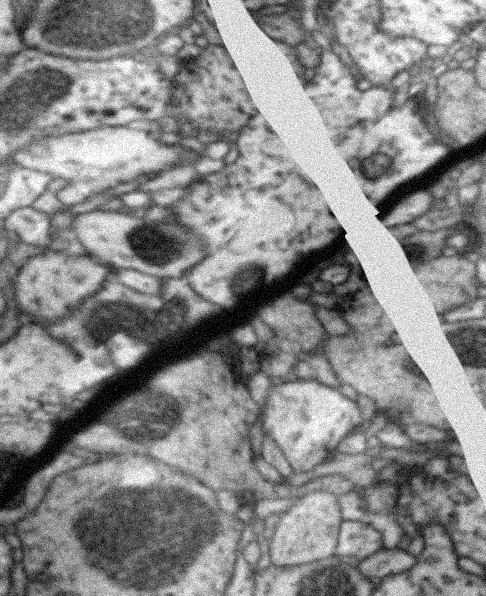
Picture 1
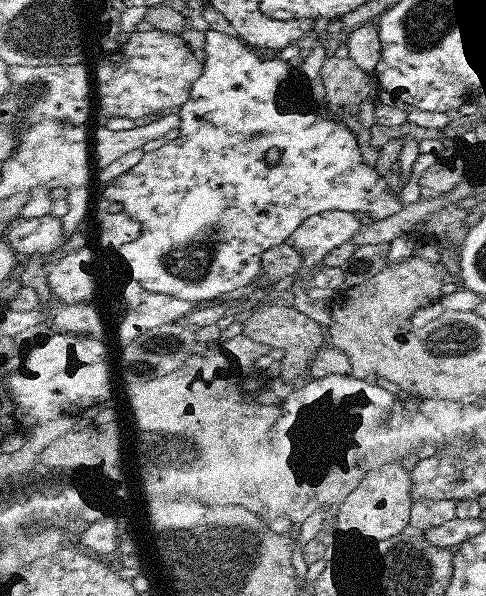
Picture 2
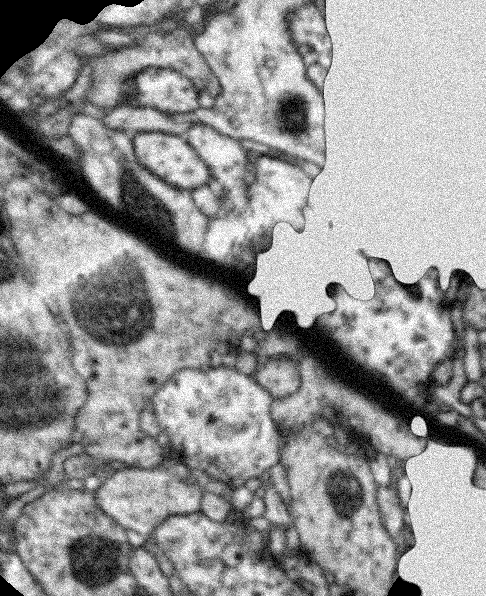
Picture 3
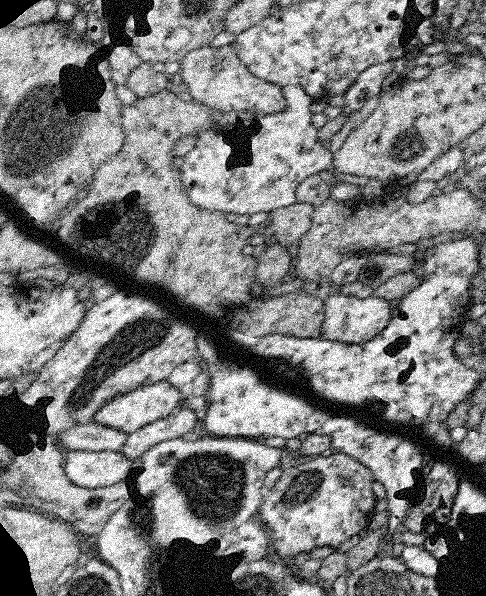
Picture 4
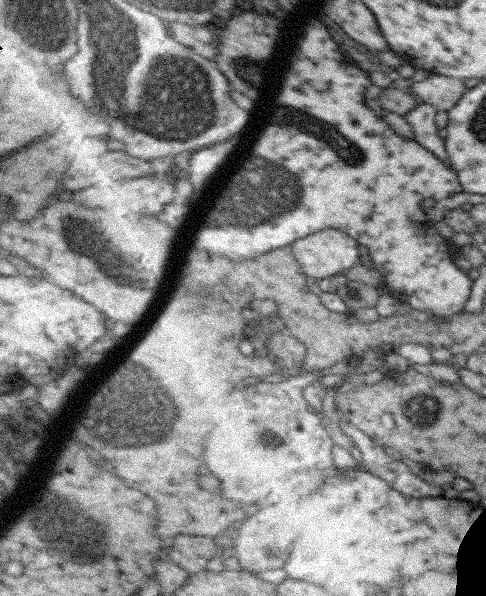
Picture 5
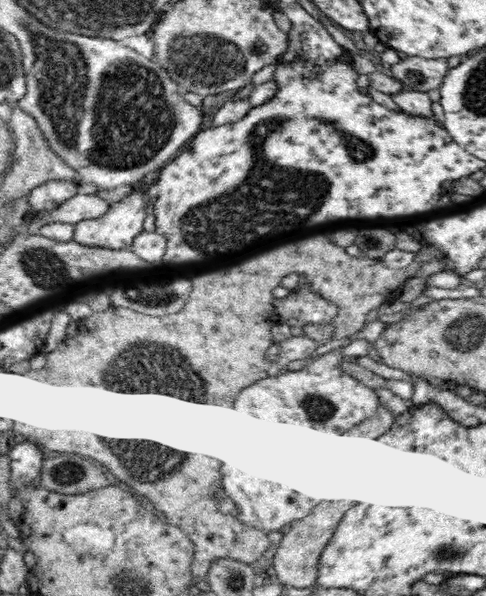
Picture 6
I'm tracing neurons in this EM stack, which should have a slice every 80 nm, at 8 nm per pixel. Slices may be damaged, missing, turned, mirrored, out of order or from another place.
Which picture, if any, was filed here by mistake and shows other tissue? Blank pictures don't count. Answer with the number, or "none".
none

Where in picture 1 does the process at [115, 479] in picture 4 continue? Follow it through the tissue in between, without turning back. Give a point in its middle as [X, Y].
[35, 227]

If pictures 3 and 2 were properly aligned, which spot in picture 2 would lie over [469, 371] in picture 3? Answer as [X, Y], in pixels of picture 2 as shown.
[387, 124]

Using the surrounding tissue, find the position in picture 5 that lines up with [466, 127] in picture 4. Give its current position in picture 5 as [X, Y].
[484, 412]

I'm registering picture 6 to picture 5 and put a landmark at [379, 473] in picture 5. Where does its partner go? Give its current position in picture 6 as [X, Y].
[434, 409]

